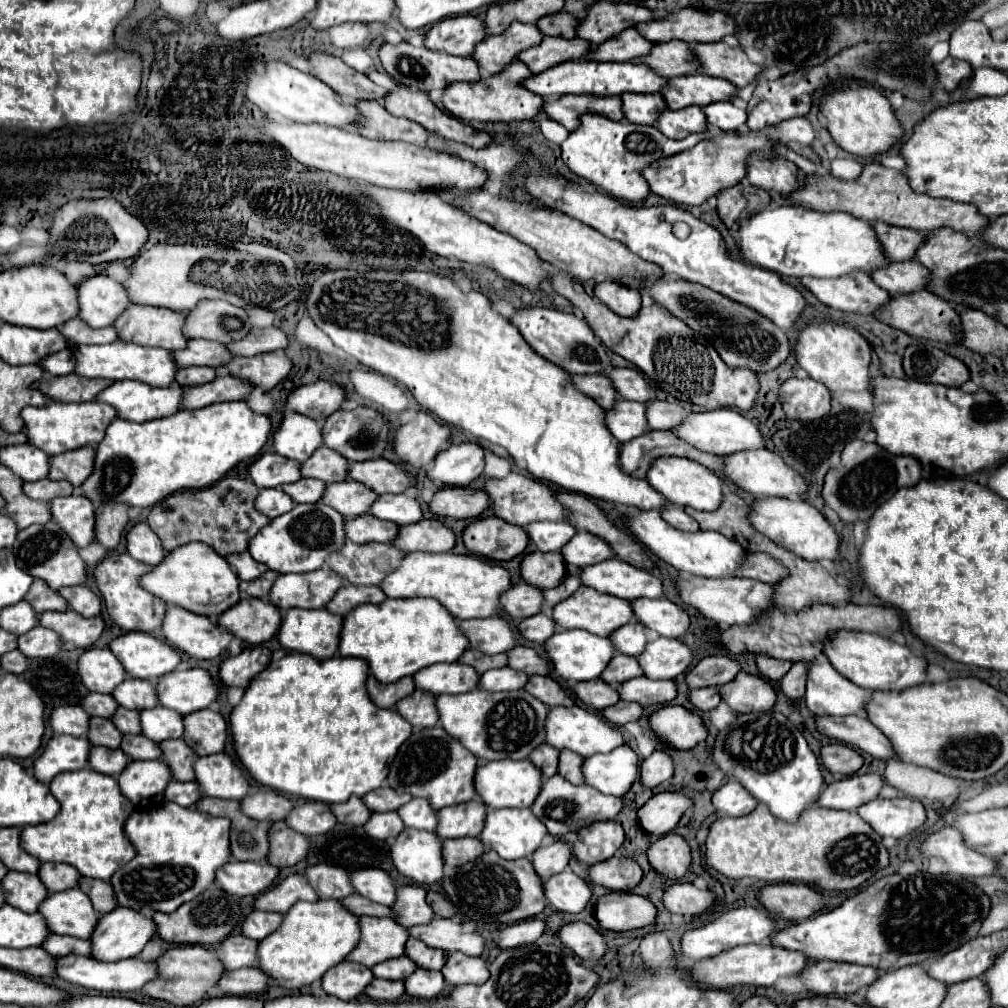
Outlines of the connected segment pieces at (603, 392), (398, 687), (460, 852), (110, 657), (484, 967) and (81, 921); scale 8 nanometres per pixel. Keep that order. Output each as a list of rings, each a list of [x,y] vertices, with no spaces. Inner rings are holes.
[[[569,375],[569,379],[571,379],[573,387],[577,387],[577,391],[591,397],[603,409],[611,409],[615,399],[619,397],[617,391],[613,389],[611,381],[603,375],[593,375],[593,377],[573,377],[573,375]]]
[[[367,677],[367,693],[369,693],[369,699],[381,707],[381,709],[391,709],[399,699],[411,695],[415,691],[415,683],[413,683],[413,677],[403,677],[395,683],[379,683],[375,677]]]
[[[459,837],[459,839],[445,839],[443,841],[443,861],[449,867],[465,865],[477,859],[485,847],[477,837]]]
[[[87,649],[77,661],[77,673],[81,683],[89,691],[111,693],[121,681],[125,681],[127,673],[117,657],[109,649]]]
[[[451,953],[441,973],[445,977],[445,983],[449,985],[463,985],[463,983],[481,985],[483,981],[489,979],[489,965],[481,957],[469,957],[465,953]]]
[[[77,887],[49,893],[41,903],[39,913],[45,917],[45,923],[49,923],[49,931],[79,939],[89,939],[95,929],[93,925],[99,921],[89,897]]]

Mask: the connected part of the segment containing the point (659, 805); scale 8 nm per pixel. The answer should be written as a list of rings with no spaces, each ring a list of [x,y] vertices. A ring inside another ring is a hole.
[[[657,793],[637,811],[637,821],[645,833],[661,837],[675,829],[689,807],[691,799],[683,793]]]

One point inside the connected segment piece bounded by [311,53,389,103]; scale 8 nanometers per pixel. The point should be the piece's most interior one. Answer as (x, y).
(355, 86)

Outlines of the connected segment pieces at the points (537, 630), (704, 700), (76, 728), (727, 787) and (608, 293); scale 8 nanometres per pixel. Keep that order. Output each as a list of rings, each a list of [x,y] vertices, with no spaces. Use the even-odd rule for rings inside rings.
[[[537,613],[533,617],[527,617],[527,619],[521,619],[521,623],[517,625],[519,633],[527,639],[527,641],[533,641],[533,643],[543,643],[547,641],[553,633],[555,633],[555,623],[551,617],[543,615],[543,613]]]
[[[705,687],[705,689],[693,689],[689,693],[689,701],[693,703],[695,709],[699,711],[711,711],[719,705],[721,701],[721,695],[715,687]]]
[[[65,705],[53,709],[49,717],[53,733],[65,733],[73,737],[83,737],[89,727],[89,715],[79,705]]]
[[[735,779],[727,781],[721,789],[717,789],[713,793],[713,805],[717,811],[731,815],[731,817],[741,817],[751,813],[757,807],[757,801],[753,795],[749,795],[741,783],[737,783]]]
[[[601,281],[595,285],[595,297],[621,317],[633,317],[641,309],[641,293],[635,287],[625,287],[615,281]]]

